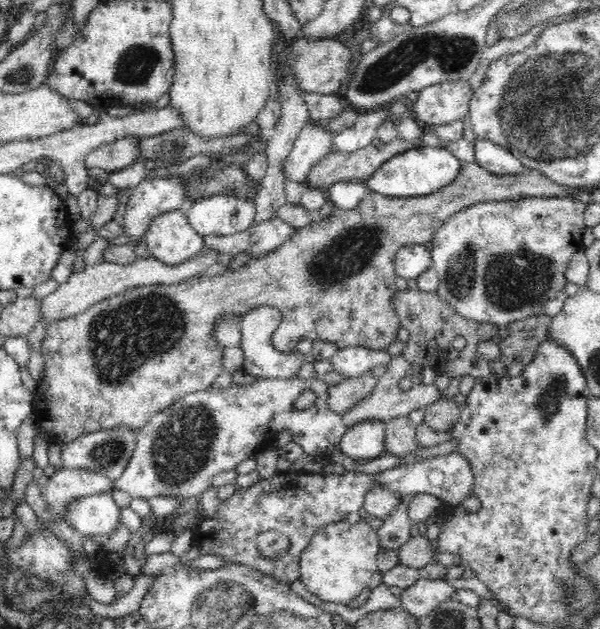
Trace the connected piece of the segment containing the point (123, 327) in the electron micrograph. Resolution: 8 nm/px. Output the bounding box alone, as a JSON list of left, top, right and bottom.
[35,162,578,442]

